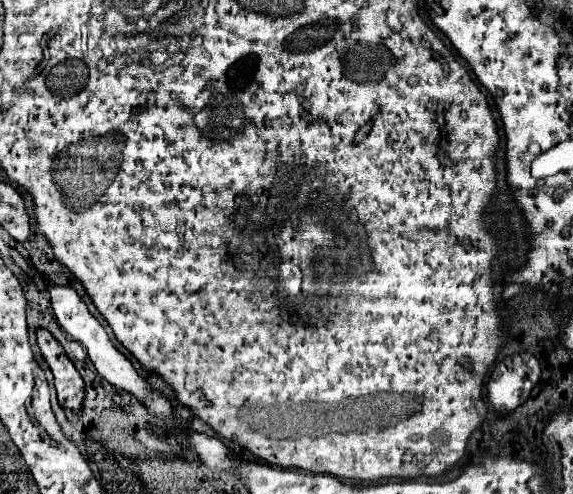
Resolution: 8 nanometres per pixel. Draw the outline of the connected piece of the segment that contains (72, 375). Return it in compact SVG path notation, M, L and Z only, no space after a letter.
M38 328L36 338L38 338L40 352L54 374L54 386L58 392L60 406L66 410L78 412L82 408L82 400L84 400L84 380L80 378L78 370L66 356L60 342L48 330Z

